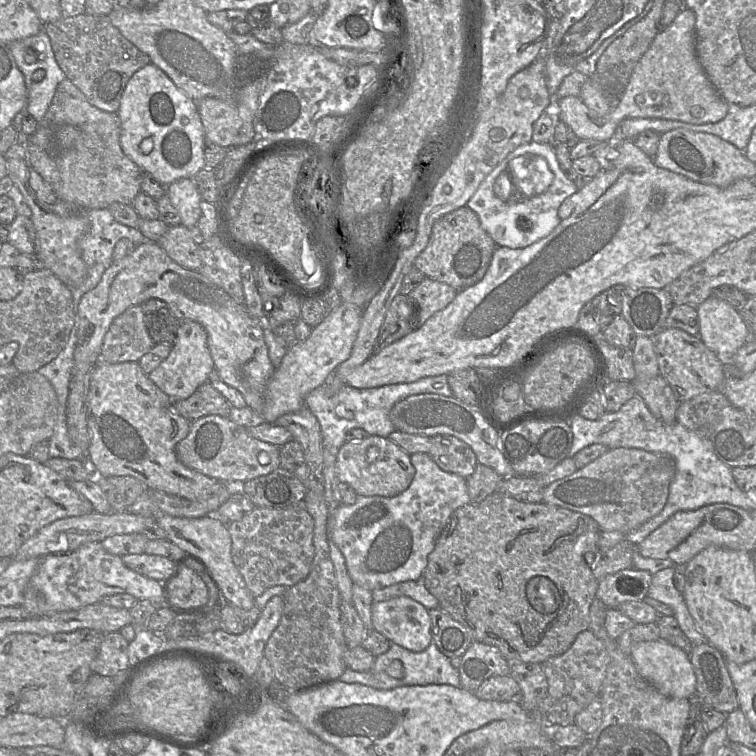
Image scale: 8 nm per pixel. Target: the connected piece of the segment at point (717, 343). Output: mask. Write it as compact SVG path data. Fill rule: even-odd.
M709 297L697 307L699 338L723 359L732 357L750 339L750 332L730 304Z

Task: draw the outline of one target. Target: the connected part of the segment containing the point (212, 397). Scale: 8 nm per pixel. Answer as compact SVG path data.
M206 382L188 398L173 400L176 412L190 422L208 415L229 417L232 406L228 400Z

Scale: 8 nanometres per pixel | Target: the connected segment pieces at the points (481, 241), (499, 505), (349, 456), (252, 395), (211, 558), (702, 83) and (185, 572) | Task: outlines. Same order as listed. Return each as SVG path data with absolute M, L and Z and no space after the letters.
M464 206L434 223L428 244L416 258L414 266L428 278L463 290L484 277L496 248L497 244L482 227L478 215Z
M497 490L494 493L487 496L483 501L479 503L468 503L462 505L453 512L452 516L450 517L446 526L444 527L440 536L438 537L433 551L428 555L427 566L423 572L424 584L427 590L437 598L439 602L439 607L445 612L447 612L448 614L450 614L455 620L460 622L467 629L473 641L477 641L477 642L481 642L481 643L485 643L497 647L501 652L501 654L504 656L504 658L510 663L510 665L511 663L543 663L552 657L556 657L565 653L573 644L577 635L580 632L589 629L590 606L594 598L596 598L598 582L599 582L599 580L594 576L592 572L591 562L594 560L593 553L599 548L598 539L600 536L600 532L601 529L599 524L592 517L588 515L582 514L580 512L575 512L560 506L547 504L544 502L531 503L531 502L517 500L514 497L509 496Z
M367 435L341 446L335 468L339 481L351 486L359 496L392 497L406 490L415 475L410 456L388 437Z
M157 242L141 244L130 255L113 261L98 285L82 296L78 306L74 372L93 371L101 360L103 340L112 321L129 307L141 305L149 299L166 302L176 318L194 321L204 327L215 370L221 380L237 389L260 419L266 387L275 371L261 323L248 313L244 304L238 304L202 273L173 261Z
M163 513L156 519L158 525L164 529L167 538L184 552L193 554L202 560L212 576L227 603L249 610L255 604L255 597L248 590L243 576L232 559L232 539L228 527L214 515L201 518L180 518Z
M683 7L674 21L662 28L648 50L635 66L629 83L613 109L605 116L591 111L576 96L558 100L560 119L568 124L580 140L613 143L618 149L618 128L627 118L659 118L690 124L721 121L727 114L728 103L710 82L695 50L695 14Z
M184 563L177 564L175 575L165 584L167 605L180 613L181 609L204 607L209 591L197 572Z

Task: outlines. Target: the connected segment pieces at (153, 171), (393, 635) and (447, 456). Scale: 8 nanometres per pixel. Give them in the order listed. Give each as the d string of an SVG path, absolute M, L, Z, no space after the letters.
M150 62L139 69L129 79L122 94L117 115L120 120L120 146L123 153L162 185L169 186L177 180L193 178L205 168L205 132L197 102L189 98L153 63Z
M408 596L373 602L371 619L373 629L410 651L422 652L432 642L428 610Z
M452 435L430 438L431 448L428 454L442 470L466 479L474 473L478 460L467 443Z

